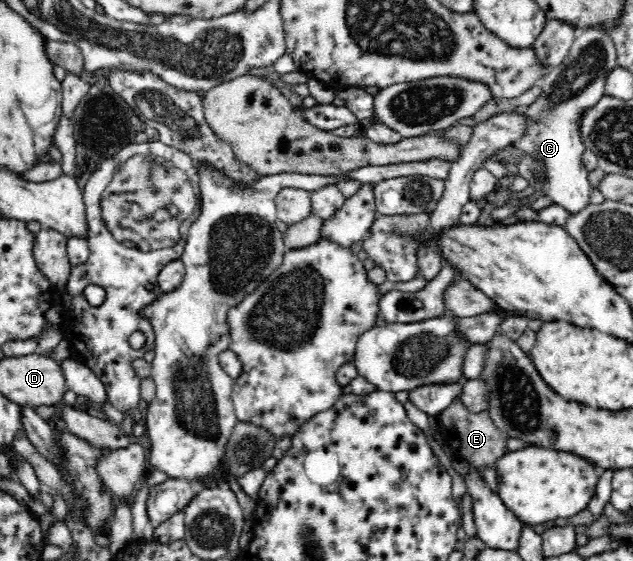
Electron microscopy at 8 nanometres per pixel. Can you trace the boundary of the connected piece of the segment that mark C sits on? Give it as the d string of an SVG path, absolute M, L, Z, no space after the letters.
M588 27L586 31L577 31L573 44L560 65L551 67L540 81L542 93L529 106L524 107L527 117L525 132L513 141L513 146L519 149L521 158L516 165L517 175L526 179L529 189L534 195L550 197L554 203L564 207L569 214L581 212L590 205L590 191L592 186L588 182L589 171L582 163L585 145L580 136L580 117L586 109L594 107L599 99L605 95L605 81L607 75L617 66L617 53L611 36L601 27Z

